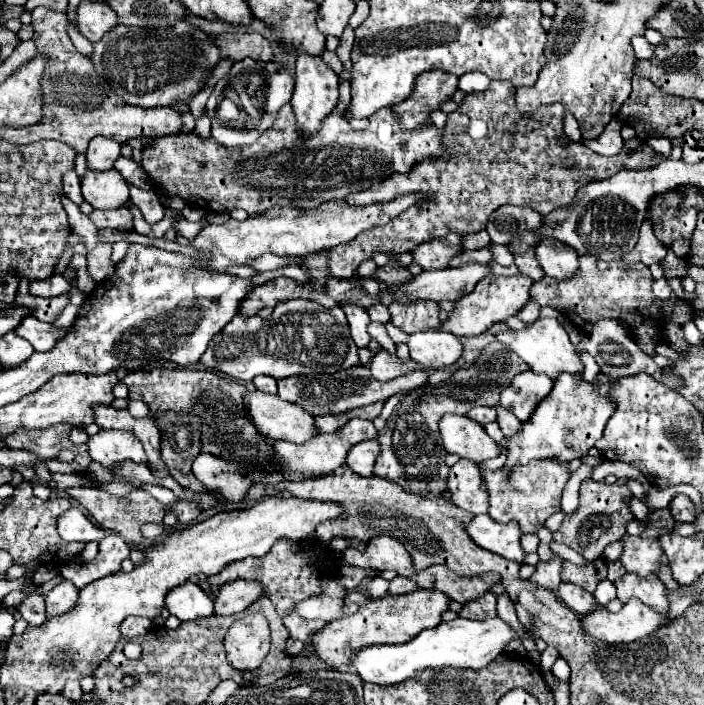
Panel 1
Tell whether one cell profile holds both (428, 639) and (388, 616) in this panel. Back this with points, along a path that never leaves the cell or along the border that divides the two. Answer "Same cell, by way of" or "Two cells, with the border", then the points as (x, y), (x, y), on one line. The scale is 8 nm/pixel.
Two cells, with the border (347, 667), (350, 664), (352, 651), (375, 644), (404, 644), (405, 642), (410, 642), (423, 630), (435, 628), (435, 626), (439, 626), (444, 621)

